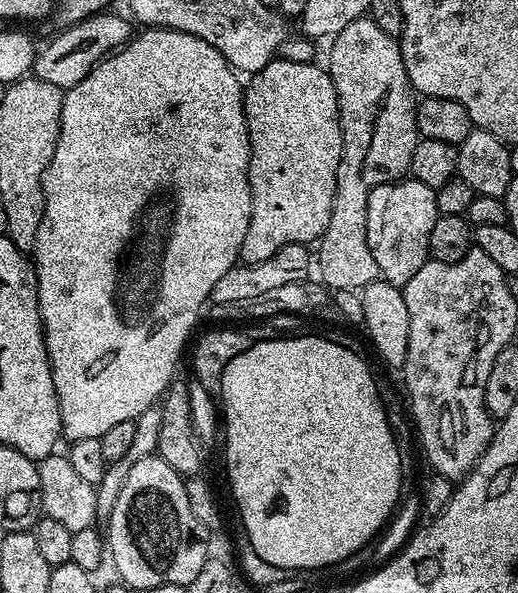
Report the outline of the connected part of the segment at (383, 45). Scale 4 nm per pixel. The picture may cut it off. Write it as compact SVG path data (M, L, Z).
M361 16L352 19L344 29L335 34L330 46L330 66L328 65L328 73L332 84L336 88L336 96L338 97L338 118L342 122L342 155L340 156L340 168L336 176L336 192L334 193L334 203L332 204L332 216L328 220L328 228L323 232L320 241L317 243L318 254L316 250L316 270L320 275L320 281L323 286L331 291L336 290L357 290L361 291L362 287L367 286L369 282L375 281L379 277L376 268L376 260L372 260L372 248L368 248L368 196L373 186L378 186L381 182L392 182L401 179L403 175L409 171L412 164L412 152L416 152L416 144L420 137L418 133L418 125L416 124L416 116L414 108L416 105L416 94L408 80L408 72L404 68L404 60L402 59L402 48L398 38L388 36L388 32L384 32L384 28L380 28L370 17Z

